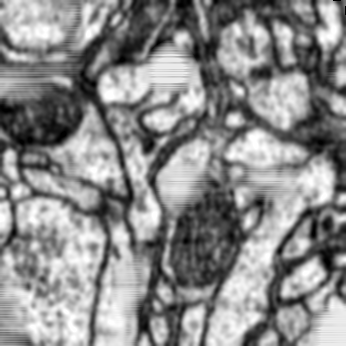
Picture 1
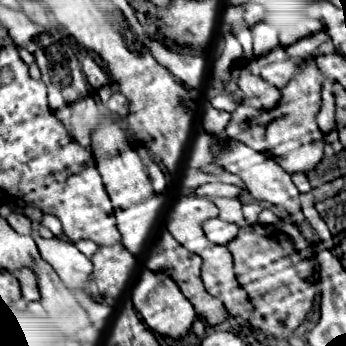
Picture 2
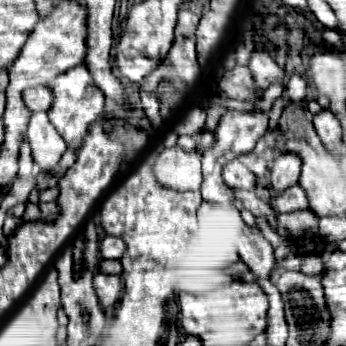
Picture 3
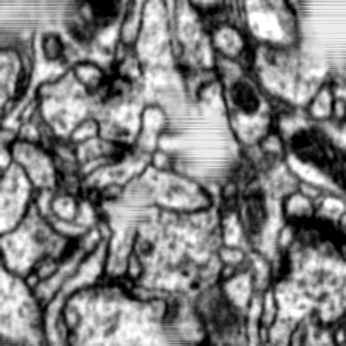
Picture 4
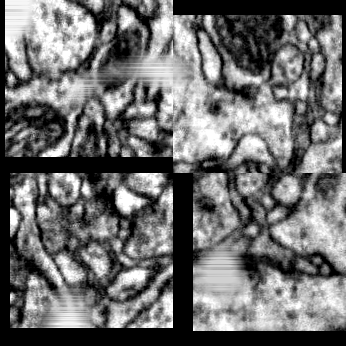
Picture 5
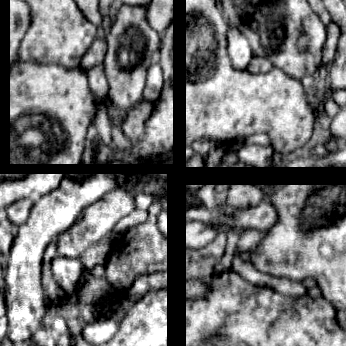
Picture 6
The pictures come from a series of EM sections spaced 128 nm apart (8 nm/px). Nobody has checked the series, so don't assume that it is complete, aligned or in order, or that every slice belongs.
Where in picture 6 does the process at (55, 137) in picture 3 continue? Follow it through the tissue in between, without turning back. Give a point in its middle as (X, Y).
(14, 15)

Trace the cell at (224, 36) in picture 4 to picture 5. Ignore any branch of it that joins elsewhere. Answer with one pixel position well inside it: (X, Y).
(108, 31)

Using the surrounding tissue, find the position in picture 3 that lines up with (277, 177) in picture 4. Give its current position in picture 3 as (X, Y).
(82, 188)

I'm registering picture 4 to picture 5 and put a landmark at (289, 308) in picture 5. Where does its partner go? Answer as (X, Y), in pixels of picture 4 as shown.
(76, 323)

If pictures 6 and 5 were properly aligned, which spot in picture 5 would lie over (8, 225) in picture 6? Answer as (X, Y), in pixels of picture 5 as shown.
(22, 201)

